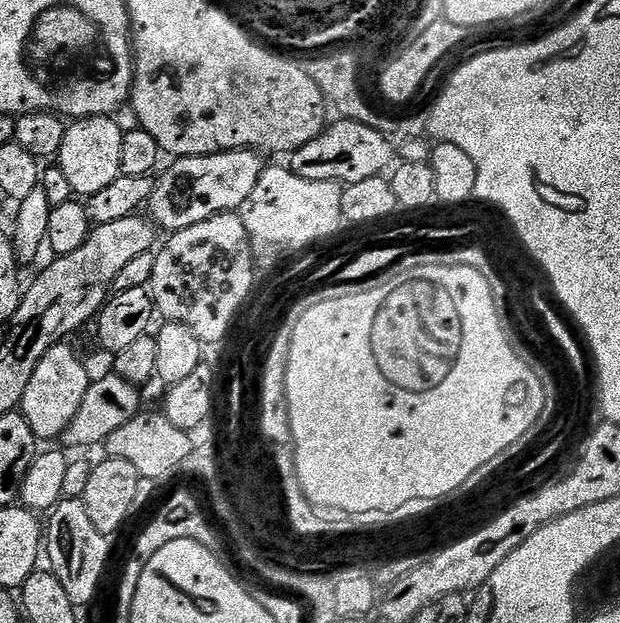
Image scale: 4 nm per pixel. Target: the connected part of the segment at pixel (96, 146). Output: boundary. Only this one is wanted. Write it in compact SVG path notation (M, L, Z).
M107 115L78 119L68 123L66 137L62 137L62 149L58 156L58 166L70 180L70 189L77 196L87 197L106 189L106 185L120 175L122 169L123 126L116 124L115 118Z

